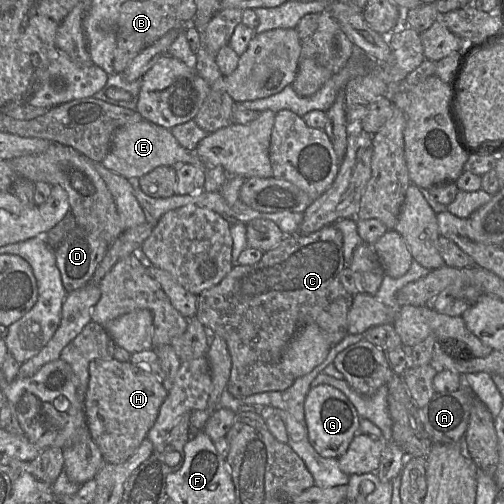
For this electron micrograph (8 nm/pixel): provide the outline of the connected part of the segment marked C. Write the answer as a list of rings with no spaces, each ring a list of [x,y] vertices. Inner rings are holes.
[[[329,224],[311,234],[286,235],[278,246],[276,246],[274,249],[264,252],[262,258],[258,262],[251,265],[235,264],[232,270],[219,284],[198,294],[196,313],[197,319],[205,327],[213,330],[214,334],[221,336],[227,344],[227,348],[231,357],[231,370],[226,389],[231,395],[236,398],[244,398],[257,393],[283,391],[289,388],[296,378],[294,378],[291,374],[285,374],[280,369],[280,362],[290,341],[304,326],[312,323],[317,324],[331,347],[341,342],[349,334],[348,313],[351,308],[354,295],[349,293],[340,281],[340,273],[345,266],[346,265],[343,255],[343,235],[334,224]]]

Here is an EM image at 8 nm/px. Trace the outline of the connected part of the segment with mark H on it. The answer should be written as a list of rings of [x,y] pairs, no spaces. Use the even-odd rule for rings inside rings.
[[[115,358],[95,359],[89,363],[89,381],[84,398],[86,424],[105,462],[120,464],[135,453],[153,426],[167,393],[163,382],[146,367]]]

